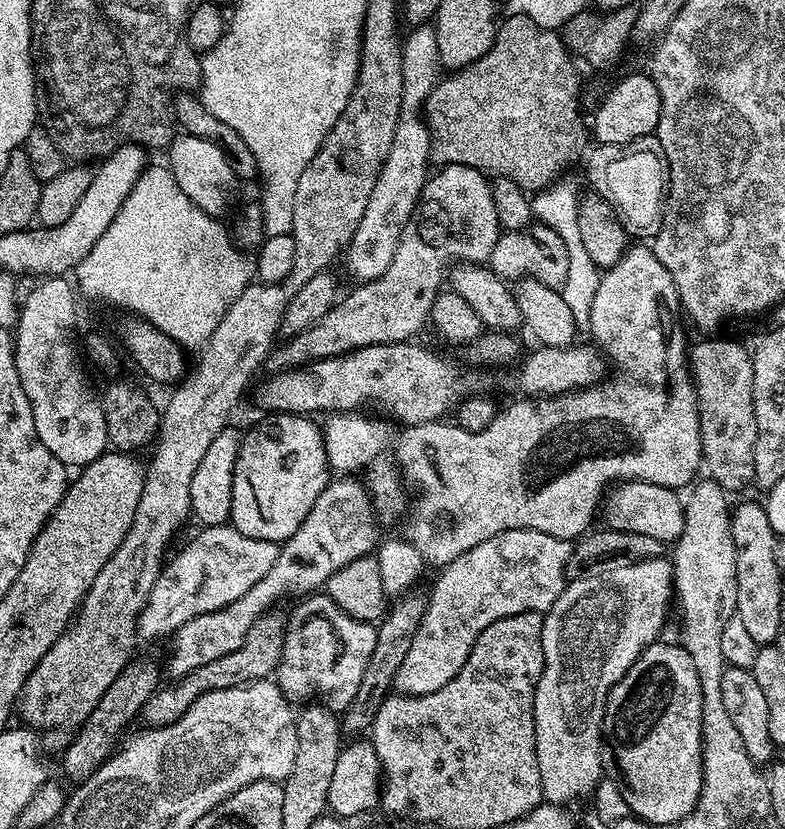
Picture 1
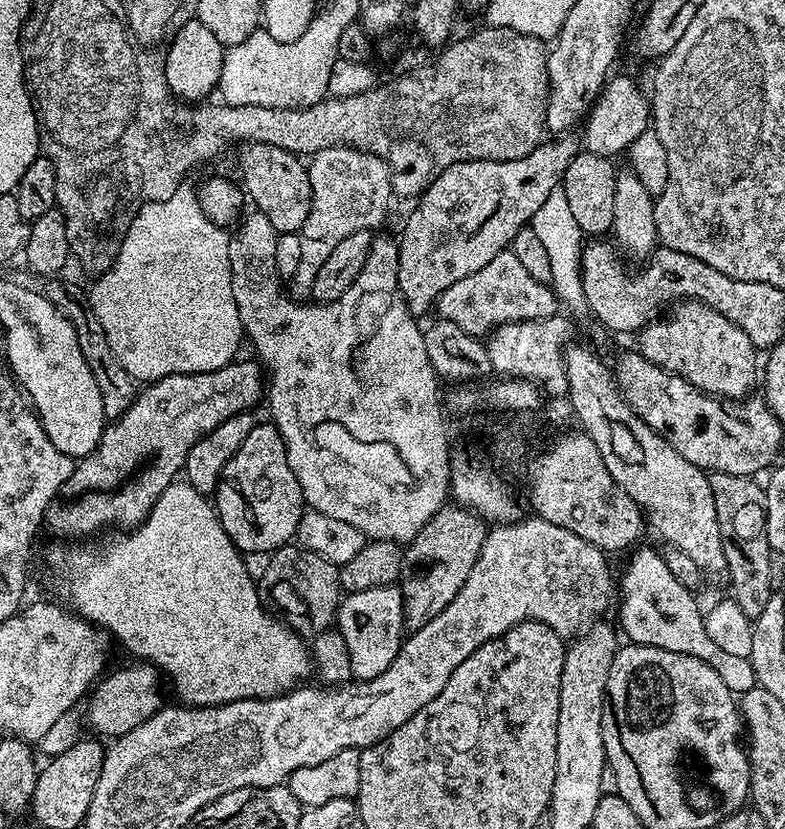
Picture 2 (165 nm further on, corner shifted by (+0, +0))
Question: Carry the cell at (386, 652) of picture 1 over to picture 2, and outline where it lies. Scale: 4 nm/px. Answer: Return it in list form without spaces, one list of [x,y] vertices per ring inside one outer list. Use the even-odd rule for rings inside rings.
[[[448,502],[418,530],[413,540],[408,541],[398,587],[404,598],[404,626],[409,633],[422,630],[430,618],[438,618],[438,614],[454,602],[454,594],[462,590],[470,570],[474,570],[474,562],[478,562],[482,542],[489,531],[489,525],[471,508]]]

